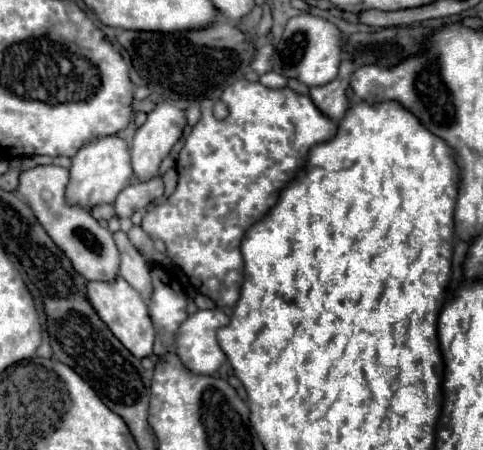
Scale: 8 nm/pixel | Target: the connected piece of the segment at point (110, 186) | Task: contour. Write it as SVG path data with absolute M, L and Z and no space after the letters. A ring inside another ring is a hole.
M102 136L84 144L78 154L72 158L70 166L70 184L66 190L66 200L78 206L90 208L96 204L112 204L122 188L132 178L134 170L130 164L130 148L126 140L118 136Z

